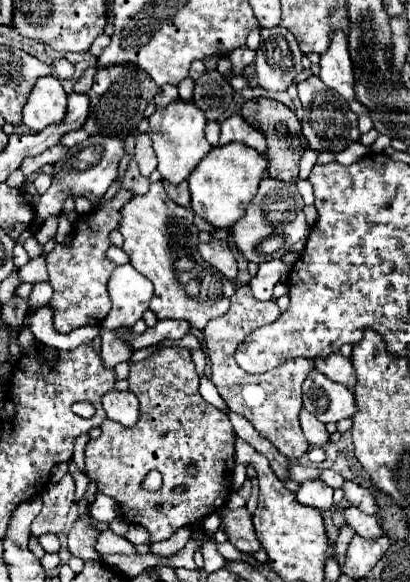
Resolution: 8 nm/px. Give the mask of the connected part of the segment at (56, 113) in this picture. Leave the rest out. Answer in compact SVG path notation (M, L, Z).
M55 76L39 78L27 98L23 122L31 132L43 132L51 124L61 124L67 112L67 94Z

